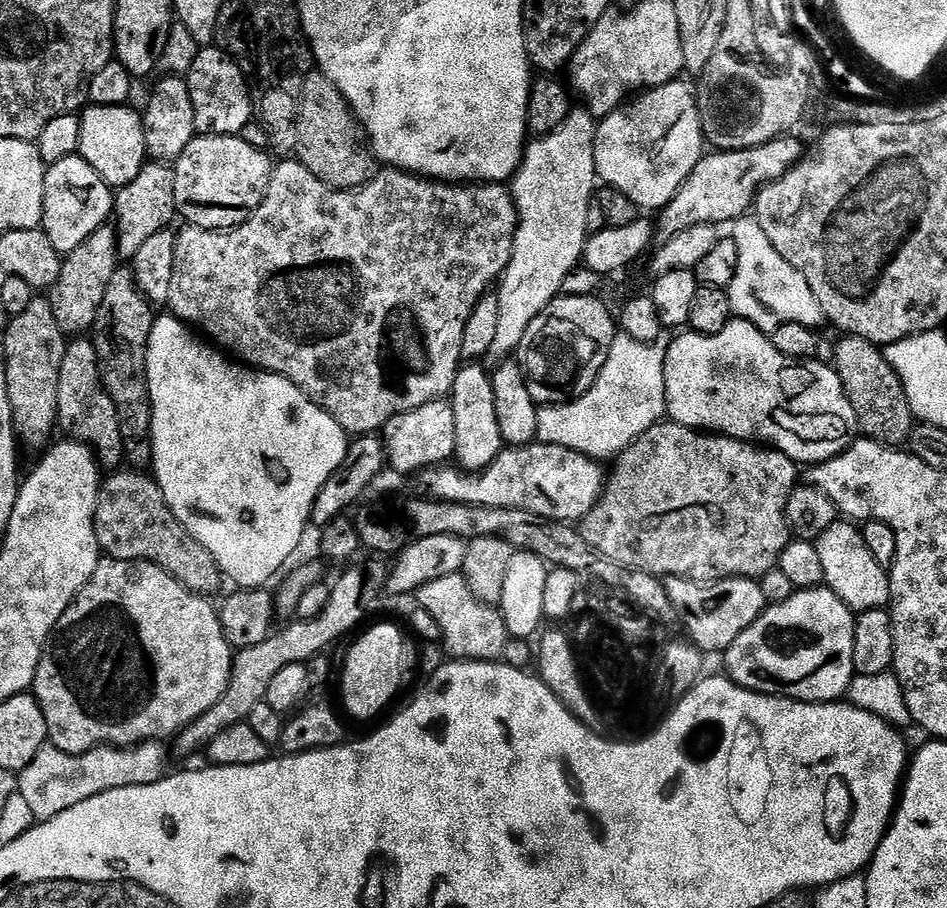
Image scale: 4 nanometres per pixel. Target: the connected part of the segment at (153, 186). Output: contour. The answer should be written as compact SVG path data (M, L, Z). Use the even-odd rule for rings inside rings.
M164 162L145 163L138 178L119 189L114 196L114 227L119 259L124 262L135 260L142 245L153 234L165 231L171 225L168 223L177 216L173 169Z

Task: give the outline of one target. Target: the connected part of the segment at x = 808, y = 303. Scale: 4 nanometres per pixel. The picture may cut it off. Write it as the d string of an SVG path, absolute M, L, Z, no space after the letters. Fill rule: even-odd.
M741 218L731 225L730 231L731 240L738 246L738 270L734 270L734 282L726 290L733 313L768 334L786 322L819 329L825 323L824 312L810 290L810 282L774 250L760 223L754 218Z

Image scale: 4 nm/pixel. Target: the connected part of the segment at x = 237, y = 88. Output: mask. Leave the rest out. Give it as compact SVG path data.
M216 46L199 49L186 75L190 102L194 102L194 122L202 136L239 136L240 131L253 123L252 94L248 77L242 74L235 60Z

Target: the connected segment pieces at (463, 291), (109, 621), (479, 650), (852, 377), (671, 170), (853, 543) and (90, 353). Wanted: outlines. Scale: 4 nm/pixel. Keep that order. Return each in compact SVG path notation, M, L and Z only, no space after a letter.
M299 159L281 160L284 161L272 169L266 198L245 224L223 232L191 226L184 226L184 229L176 232L174 278L170 278L167 307L176 319L199 330L213 345L219 346L237 361L294 382L294 386L303 390L318 407L330 413L344 427L345 432L379 433L390 422L390 418L451 393L456 371L462 367L462 330L466 330L466 322L474 306L478 306L480 299L491 289L488 287L492 283L493 287L503 277L504 269L512 257L516 225L520 223L516 204L512 200L512 189L507 183L430 180L414 172L385 167L377 171L376 177L366 186L342 190L326 186L326 182L314 178L314 174L310 174L310 170L306 170Z
M101 559L100 565L94 570L90 582L82 591L76 594L72 605L58 618L54 630L44 643L44 649L38 662L36 677L32 683L37 702L42 706L42 714L46 718L48 727L48 739L51 747L62 750L66 754L82 754L92 748L115 746L118 748L130 748L133 744L143 744L146 740L164 742L175 737L190 722L202 718L214 702L226 694L226 686L232 677L232 658L234 650L228 644L226 634L222 634L220 614L217 605L211 604L211 599L205 598L199 592L191 592L182 582L175 580L166 570L162 570L157 564L149 564L147 560L113 560Z
M460 572L446 574L446 578L434 578L434 582L426 582L426 586L422 586L414 594L414 600L419 608L426 610L426 614L432 615L434 622L438 622L440 640L452 660L491 660L496 662L503 657L500 655L507 650L508 643L510 643L504 616L499 607L482 603L474 594L474 590L470 590L466 578Z
M845 335L836 348L834 367L840 375L846 398L854 406L859 431L867 439L877 440L888 448L907 445L914 427L914 417L906 390L890 362L884 357L881 345L871 344L866 338Z
M680 83L645 91L621 104L596 125L597 177L607 187L622 190L642 210L666 207L706 152L693 89Z
M852 522L834 523L814 543L822 558L824 584L843 604L862 613L871 608L884 608L891 601L892 582L889 573L874 562L874 554L866 550L864 533L856 527Z
M76 338L64 349L62 370L54 378L58 381L59 431L86 445L96 453L96 462L104 470L116 470L125 463L124 439L118 426L118 410L100 380L98 354L91 339Z

